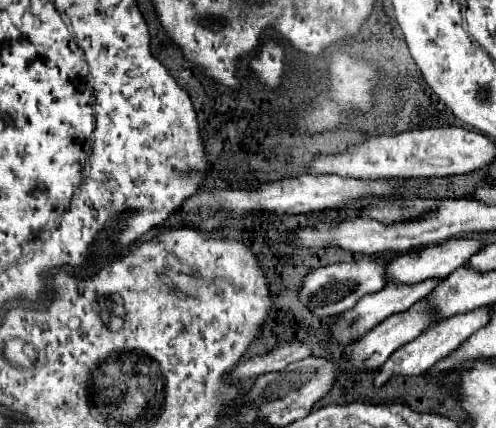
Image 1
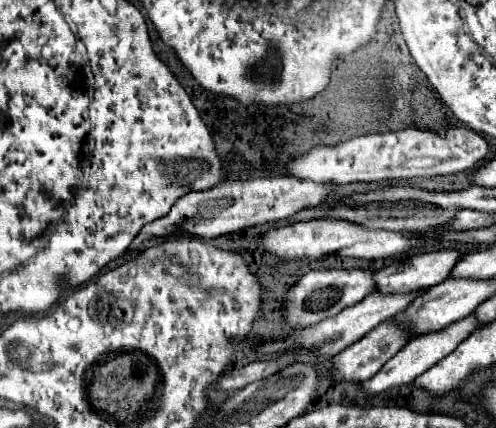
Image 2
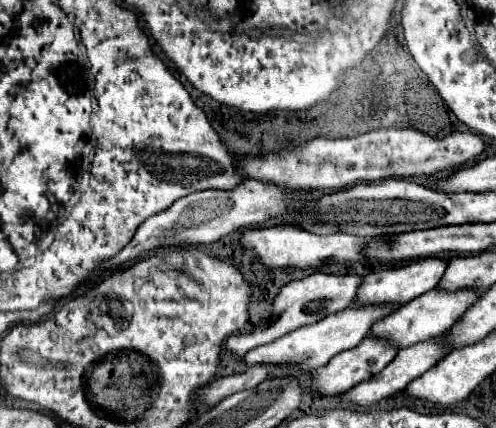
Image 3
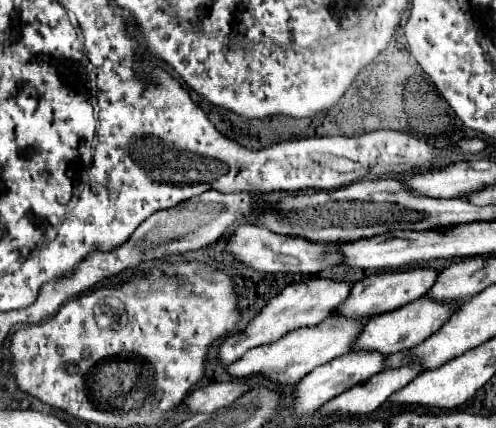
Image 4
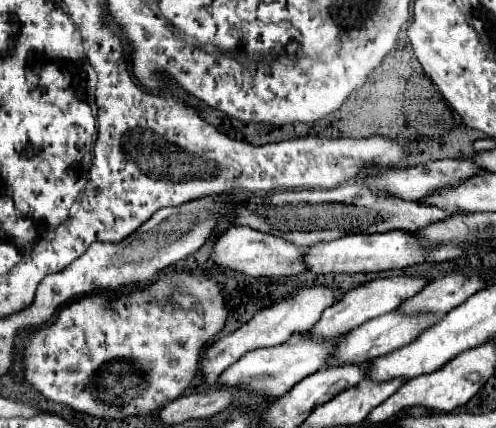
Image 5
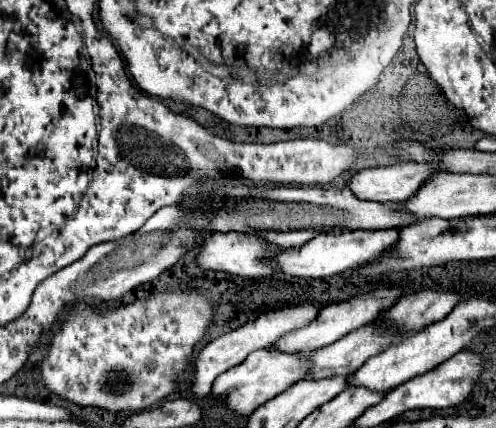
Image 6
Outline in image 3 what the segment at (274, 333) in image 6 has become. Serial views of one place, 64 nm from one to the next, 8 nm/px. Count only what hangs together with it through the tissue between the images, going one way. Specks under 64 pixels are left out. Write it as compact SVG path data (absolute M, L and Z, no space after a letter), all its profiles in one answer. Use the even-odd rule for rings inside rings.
M312 272L310 276L302 278L302 280L292 280L290 284L286 284L280 294L274 300L274 322L270 322L270 326L266 330L260 330L260 334L234 334L228 338L226 348L232 350L234 354L242 356L248 350L260 346L260 344L268 344L296 328L308 326L312 322L318 322L322 318L326 318L328 314L336 314L342 312L340 304L346 304L344 308L352 306L356 296L358 296L358 288L362 284L362 276L358 274L324 274L324 272Z

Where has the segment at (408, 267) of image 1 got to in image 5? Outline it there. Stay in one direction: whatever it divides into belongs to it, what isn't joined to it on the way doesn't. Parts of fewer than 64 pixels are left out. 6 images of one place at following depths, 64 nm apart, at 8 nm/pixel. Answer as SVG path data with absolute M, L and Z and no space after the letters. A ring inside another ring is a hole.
M386 276L386 278L374 278L366 284L360 284L356 288L352 288L350 292L344 294L344 298L326 308L320 322L312 328L312 332L316 336L322 336L322 338L336 338L340 334L346 334L350 332L352 328L358 328L360 324L364 324L366 320L370 318L376 318L380 314L388 314L388 312L394 312L400 308L400 304L404 304L408 298L416 296L416 292L420 292L424 286L428 284L428 280L424 276Z

